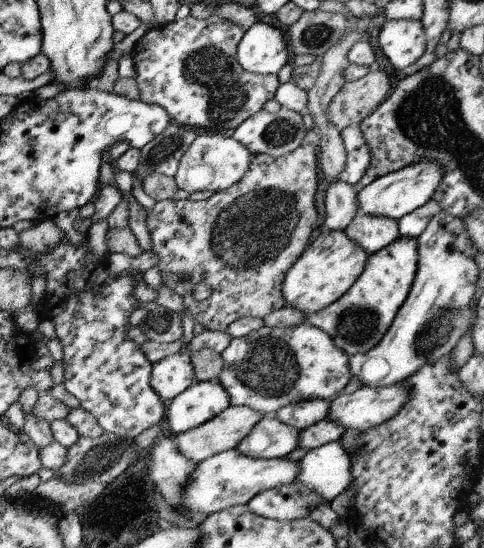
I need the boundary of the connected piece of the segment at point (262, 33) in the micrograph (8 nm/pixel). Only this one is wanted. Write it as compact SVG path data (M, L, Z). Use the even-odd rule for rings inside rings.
M256 21L239 40L236 58L244 71L258 75L276 74L287 62L281 27Z

